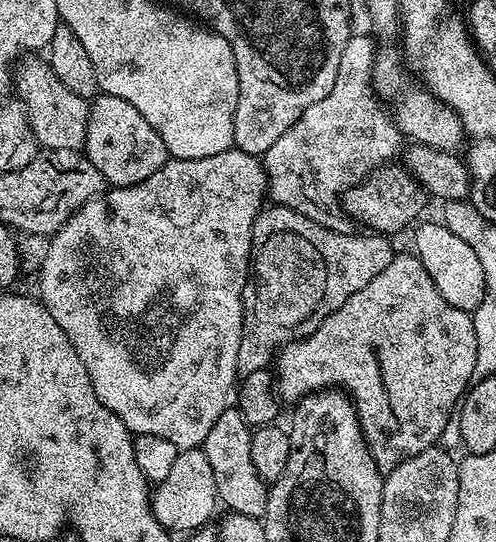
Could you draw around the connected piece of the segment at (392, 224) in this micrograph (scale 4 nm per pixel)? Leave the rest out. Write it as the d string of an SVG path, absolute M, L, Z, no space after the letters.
M385 164L380 170L373 171L368 178L352 186L344 195L343 205L346 214L354 223L361 225L362 222L369 226L365 228L382 236L394 236L393 234L399 233L404 226L412 227L421 218L419 216L425 210L425 201L425 190L409 175L404 165Z

